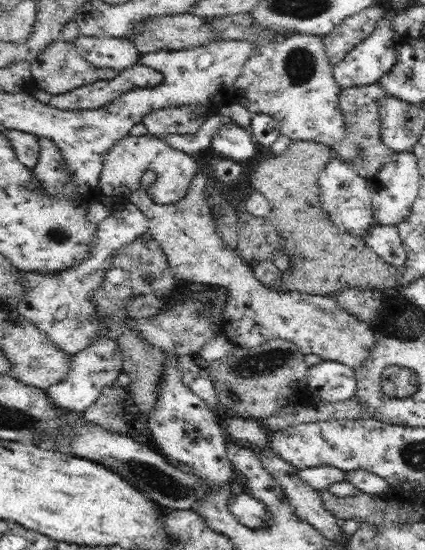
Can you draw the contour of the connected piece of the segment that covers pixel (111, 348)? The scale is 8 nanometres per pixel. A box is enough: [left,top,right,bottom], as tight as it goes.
[45,333,123,412]

